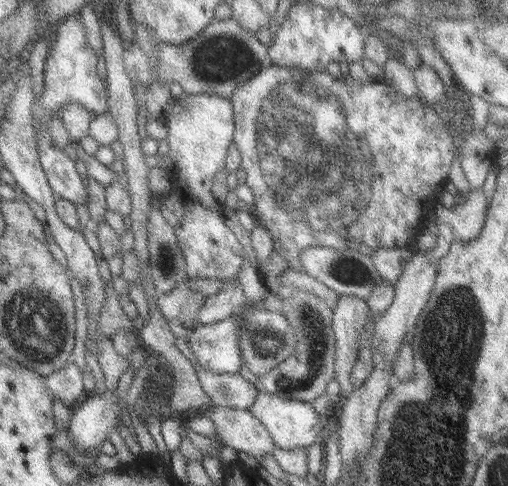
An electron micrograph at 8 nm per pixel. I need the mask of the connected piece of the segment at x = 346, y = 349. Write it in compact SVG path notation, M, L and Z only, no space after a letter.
M340 296L332 312L334 336L334 380L339 385L340 397L345 399L353 390L350 385L350 370L359 351L360 332L368 322L368 306L361 298Z

